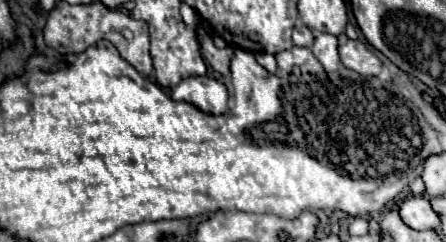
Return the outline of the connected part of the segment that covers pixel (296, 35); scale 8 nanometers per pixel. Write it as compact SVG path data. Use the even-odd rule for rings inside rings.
M298 21L294 27L294 33L292 33L292 39L294 39L294 45L298 45L298 47L312 47L314 35L302 21Z

